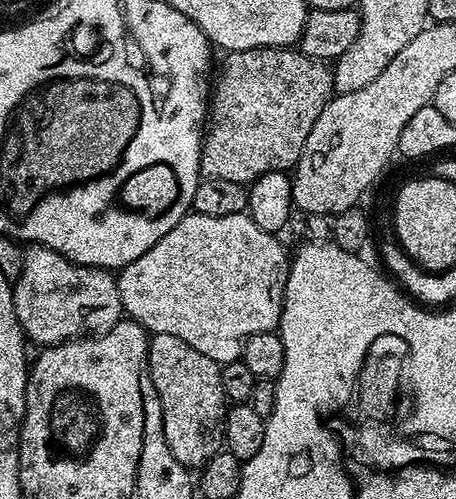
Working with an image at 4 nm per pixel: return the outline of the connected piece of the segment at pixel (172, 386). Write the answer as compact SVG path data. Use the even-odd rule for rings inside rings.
M155 334L148 342L148 374L154 390L162 406L162 422L164 437L170 454L185 468L199 470L205 462L214 458L224 447L224 418L228 414L229 405L226 403L224 387L222 386L221 365L215 364L202 350L194 350L182 338L174 338L174 334Z

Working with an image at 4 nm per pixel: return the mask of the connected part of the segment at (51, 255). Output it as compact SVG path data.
M40 244L24 248L22 274L12 284L12 305L21 332L39 346L65 344L67 340L108 332L121 320L124 310L111 271L75 264Z

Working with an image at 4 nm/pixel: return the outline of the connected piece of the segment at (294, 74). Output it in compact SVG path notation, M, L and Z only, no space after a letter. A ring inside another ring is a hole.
M295 47L286 48L251 48L241 52L229 52L223 57L224 69L220 72L220 77L215 77L214 87L210 92L210 107L206 117L206 131L202 136L200 146L200 175L210 179L225 179L226 182L234 182L245 186L251 185L253 180L264 176L268 172L288 172L295 169L298 158L302 154L302 146L306 146L306 138L310 138L310 130L314 130L314 122L318 122L318 114L327 106L328 101L334 95L332 87L332 68L325 61L313 60L310 56L305 56L303 52Z

